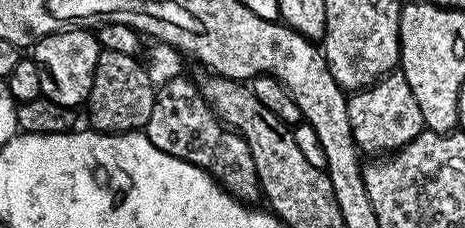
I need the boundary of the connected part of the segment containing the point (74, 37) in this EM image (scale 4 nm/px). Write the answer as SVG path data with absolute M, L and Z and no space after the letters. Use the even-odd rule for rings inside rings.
M87 29L54 31L34 43L33 58L37 73L41 73L42 98L57 101L57 105L82 108L93 89L93 73L97 69L100 50L94 34Z

